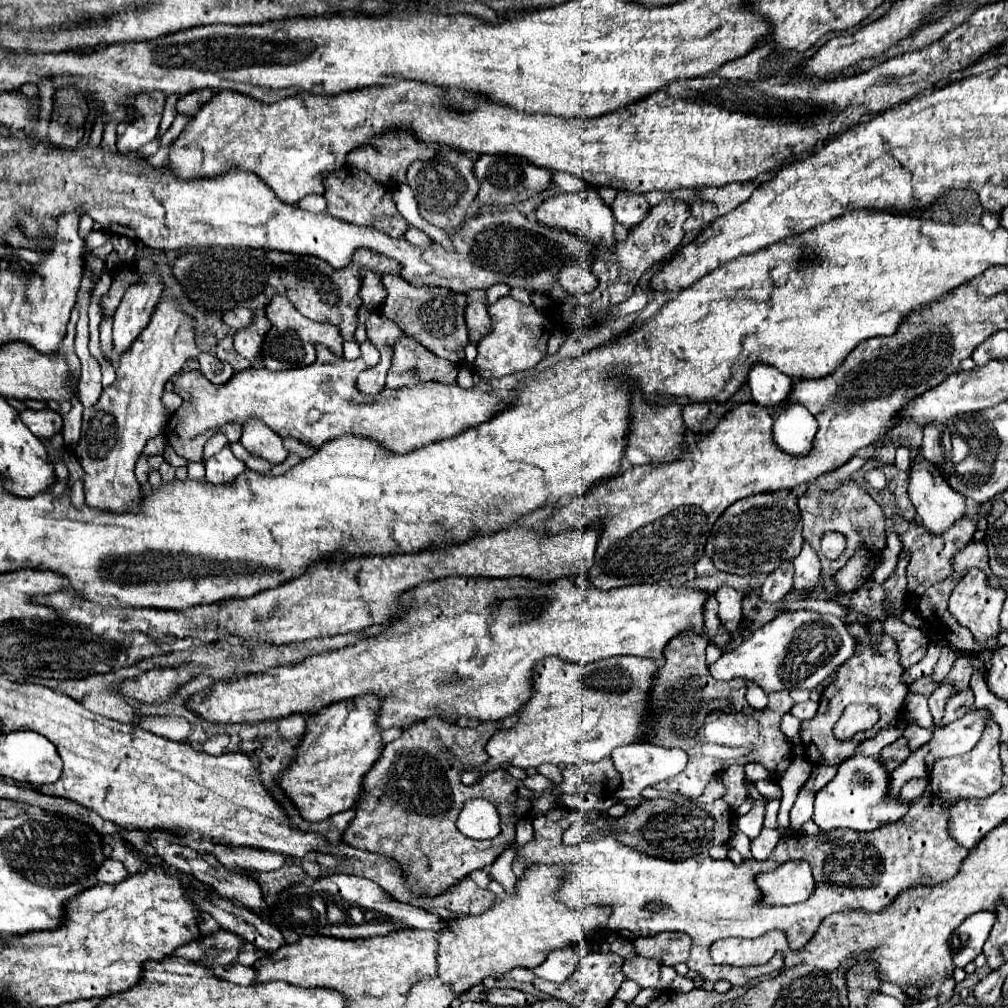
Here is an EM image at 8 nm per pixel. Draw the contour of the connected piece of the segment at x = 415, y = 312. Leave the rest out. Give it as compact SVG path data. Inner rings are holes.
M384 274L382 282L384 282L384 288L388 290L388 298L384 300L384 306L382 306L384 316L392 320L404 334L418 338L438 358L446 358L454 364L460 364L464 360L464 346L468 344L468 330L464 322L466 296L464 294L454 296L452 290L448 288L414 288L406 284L400 276L394 276L394 274ZM450 298L454 298L452 310L446 308L446 302ZM430 308L432 308L434 318L428 314ZM454 310L456 314L452 314Z

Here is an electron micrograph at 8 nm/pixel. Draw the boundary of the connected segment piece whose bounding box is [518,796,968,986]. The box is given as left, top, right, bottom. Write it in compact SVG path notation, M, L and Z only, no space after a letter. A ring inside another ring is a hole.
M938 796L918 800L902 820L872 832L836 830L834 836L826 836L826 832L820 836L796 832L784 836L778 842L774 856L766 862L746 860L742 866L734 866L728 858L714 860L708 854L698 854L682 862L658 860L646 854L636 854L636 850L622 846L614 836L594 842L582 840L578 846L564 846L564 812L554 808L548 814L534 818L534 840L520 850L518 858L526 860L526 864L566 864L570 874L558 890L560 902L576 910L590 904L612 904L614 910L608 928L626 940L656 936L670 930L684 932L692 938L692 954L688 960L690 970L710 982L728 980L736 986L744 986L752 978L780 970L784 954L772 956L772 960L762 966L718 966L710 958L712 942L728 936L758 938L770 930L782 930L790 940L790 948L800 950L816 934L820 922L832 912L848 908L880 910L890 904L898 892L912 884L922 884L928 876L932 882L952 878L968 856L968 850L958 846L954 838L946 834L946 814L942 814L940 808L942 802L944 800ZM792 858L810 862L816 880L814 894L804 904L760 908L754 874L758 870L774 870L778 862ZM648 902L658 902L664 910L644 910L644 904Z

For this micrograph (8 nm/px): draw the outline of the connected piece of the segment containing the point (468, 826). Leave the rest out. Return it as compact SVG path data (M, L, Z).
M470 800L466 802L466 808L462 808L456 825L469 838L490 839L498 834L498 812L486 800Z

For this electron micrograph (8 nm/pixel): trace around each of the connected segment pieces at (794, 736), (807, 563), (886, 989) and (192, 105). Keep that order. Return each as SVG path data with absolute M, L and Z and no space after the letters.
M784 714L782 718L782 732L792 740L796 742L800 738L800 720L794 718L792 714Z
M804 542L802 552L794 558L794 590L810 590L816 588L820 582L820 560L814 548Z
M884 980L884 982L880 984L880 990L882 990L884 994L888 994L888 996L894 996L894 998L898 998L900 1002L906 1002L906 996L904 996L904 992L900 990L900 986L896 986L896 984L890 984L888 980Z
M196 90L196 92L190 92L190 94L184 94L182 98L178 98L176 102L176 110L180 114L190 114L194 116L210 98L214 96L214 90Z

